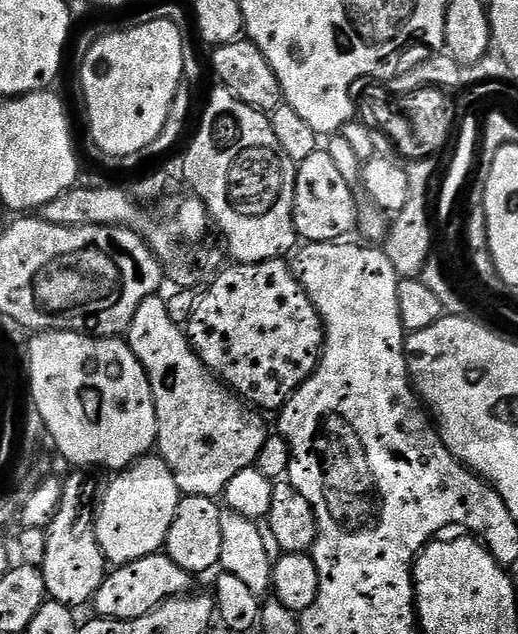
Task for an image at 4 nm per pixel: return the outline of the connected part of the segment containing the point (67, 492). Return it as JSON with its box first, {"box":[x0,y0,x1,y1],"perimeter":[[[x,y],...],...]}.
{"box":[40,471,108,607],"perimeter":[[[74,471],[70,478],[67,476],[63,480],[60,509],[56,511],[56,519],[52,519],[52,523],[45,529],[48,552],[40,567],[49,600],[71,607],[79,607],[85,601],[86,604],[93,602],[108,572],[108,562],[94,530],[94,508],[100,485],[98,489],[97,483],[86,473],[89,472]]]}

